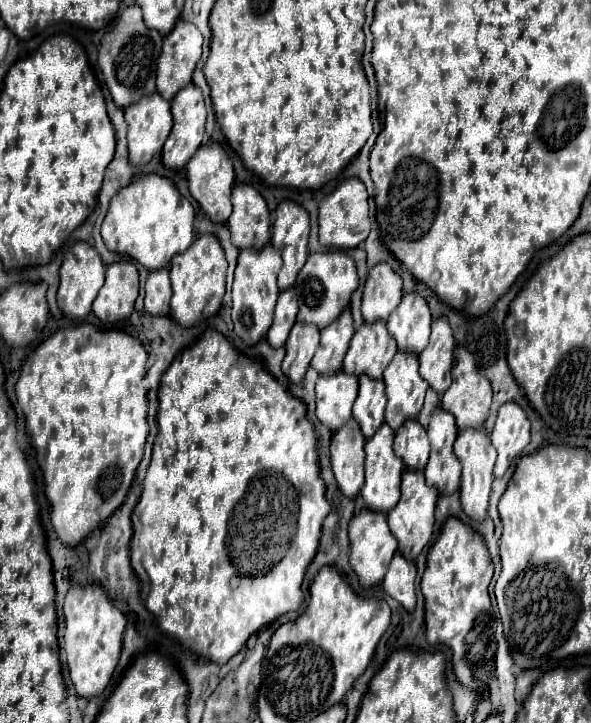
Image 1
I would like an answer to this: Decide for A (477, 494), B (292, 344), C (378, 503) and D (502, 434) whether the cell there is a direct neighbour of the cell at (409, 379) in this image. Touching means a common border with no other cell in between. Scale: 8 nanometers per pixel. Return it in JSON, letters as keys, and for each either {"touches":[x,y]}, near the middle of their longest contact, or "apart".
{"A":"apart","B":"apart","C":{"touches":[389,426]},"D":"apart"}

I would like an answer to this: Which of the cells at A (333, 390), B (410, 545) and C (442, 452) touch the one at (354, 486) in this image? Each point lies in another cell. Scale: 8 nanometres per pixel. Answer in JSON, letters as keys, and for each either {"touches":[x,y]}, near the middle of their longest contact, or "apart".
{"A":{"touches":[342,426]},"B":"apart","C":"apart"}

